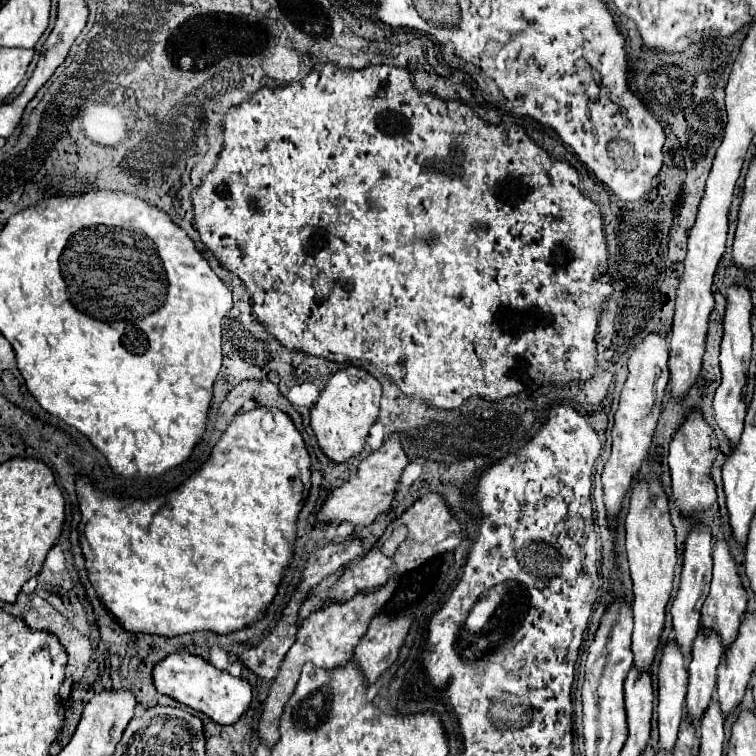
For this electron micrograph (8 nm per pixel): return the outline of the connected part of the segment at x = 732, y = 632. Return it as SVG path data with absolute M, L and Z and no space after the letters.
M724 540L714 544L712 550L712 558L714 558L714 576L712 576L712 588L710 594L702 606L702 624L704 626L712 626L712 630L716 630L722 638L722 646L730 646L738 634L738 626L740 626L740 618L746 610L746 602L748 602L748 594L742 586L742 580L738 576L738 568L734 558L730 556L728 544Z

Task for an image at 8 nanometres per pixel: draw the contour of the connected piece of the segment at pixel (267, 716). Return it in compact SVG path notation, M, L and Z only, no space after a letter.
M390 578L382 588L374 590L374 592L364 592L364 594L356 594L352 600L344 602L344 604L330 604L324 606L318 612L312 612L302 626L296 632L296 642L292 644L292 648L288 650L288 654L284 656L280 670L270 686L268 698L264 700L262 706L262 716L258 720L258 736L262 742L266 742L268 746L274 746L278 742L278 718L284 710L284 704L288 702L288 698L292 696L300 670L306 662L312 662L318 668L324 670L332 670L336 666L344 666L348 662L348 658L352 658L352 650L358 642L358 638L362 638L370 626L370 620L380 612L380 608L390 600L390 596L396 590L396 582L398 578Z

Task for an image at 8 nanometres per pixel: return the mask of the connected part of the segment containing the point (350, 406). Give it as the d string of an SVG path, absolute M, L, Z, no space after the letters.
M356 366L338 370L326 382L318 400L310 408L310 426L316 434L320 450L332 462L340 464L362 452L366 438L368 438L368 430L376 422L376 416L378 416L380 398L382 398L380 382Z

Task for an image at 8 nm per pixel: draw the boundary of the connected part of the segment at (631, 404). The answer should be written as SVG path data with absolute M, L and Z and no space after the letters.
M658 330L658 332L650 332L642 342L636 344L630 360L628 360L628 378L624 382L624 388L620 392L620 404L618 404L618 410L614 414L614 426L612 426L612 454L604 466L604 472L602 472L602 486L604 486L604 502L606 502L606 510L608 510L608 516L612 518L612 526L614 526L614 518L616 514L620 512L620 506L622 506L622 500L626 496L626 492L630 490L632 486L632 476L638 472L640 464L644 462L644 458L648 456L648 448L650 448L650 442L652 442L652 434L654 434L654 428L656 428L656 420L660 416L660 406L662 406L662 396L666 392L666 384L668 384L668 334Z

